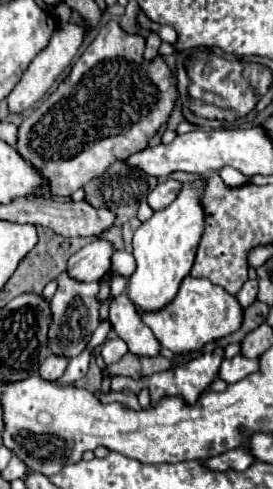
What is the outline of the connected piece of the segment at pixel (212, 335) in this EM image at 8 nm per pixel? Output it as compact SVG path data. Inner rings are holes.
M186 277L170 305L158 311L140 311L136 309L140 319L152 329L156 339L162 347L170 349L172 353L190 353L202 349L206 343L226 337L242 325L242 307L238 305L236 297L226 293L222 287L210 283L208 279Z

